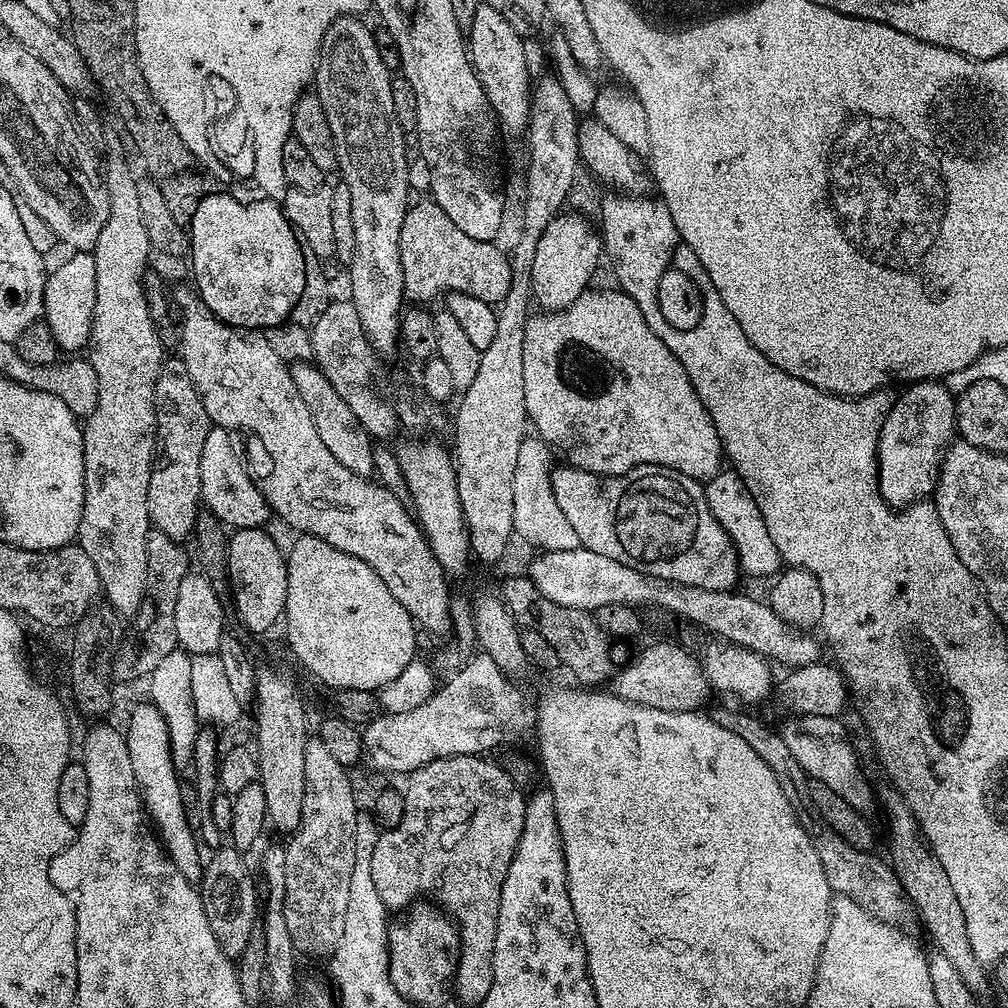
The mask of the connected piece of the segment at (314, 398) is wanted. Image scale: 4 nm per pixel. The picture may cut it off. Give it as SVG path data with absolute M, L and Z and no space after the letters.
M297 361L291 365L290 374L294 378L294 384L302 397L302 402L309 407L310 416L314 418L314 427L318 429L318 435L321 436L326 450L330 450L330 454L334 454L334 458L338 458L338 462L342 462L346 470L359 476L371 477L376 471L372 453L373 437L369 430L364 428L362 422L354 418L354 412L343 401L338 390L330 385L330 380L326 378L324 372L307 361Z

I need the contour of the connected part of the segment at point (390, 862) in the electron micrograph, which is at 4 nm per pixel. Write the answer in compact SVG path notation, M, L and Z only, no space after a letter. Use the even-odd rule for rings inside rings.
M480 754L447 756L414 770L407 777L408 788L403 789L402 818L397 824L381 831L374 846L374 858L370 858L374 886L389 910L404 910L421 898L435 898L439 907L455 920L460 930L460 963L456 966L454 992L460 995L462 1003L472 1006L479 1006L486 994L490 994L502 886L522 838L522 826L526 818L525 789L513 780L507 767L500 765L499 768L488 759L492 758Z

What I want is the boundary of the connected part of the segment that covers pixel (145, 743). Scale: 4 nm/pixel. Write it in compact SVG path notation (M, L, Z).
M141 702L136 712L136 720L126 729L126 739L130 750L130 763L134 765L134 778L140 783L140 797L144 799L144 811L164 845L168 857L182 870L191 884L199 885L204 878L206 860L200 857L201 841L197 829L190 826L188 811L184 809L184 789L179 780L178 769L172 761L170 730L166 728L164 715L151 702Z

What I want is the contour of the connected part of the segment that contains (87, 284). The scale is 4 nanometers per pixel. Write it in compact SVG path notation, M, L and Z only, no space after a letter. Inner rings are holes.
M76 250L65 264L47 273L43 317L52 327L57 345L80 348L92 339L94 318L94 258L91 251Z

